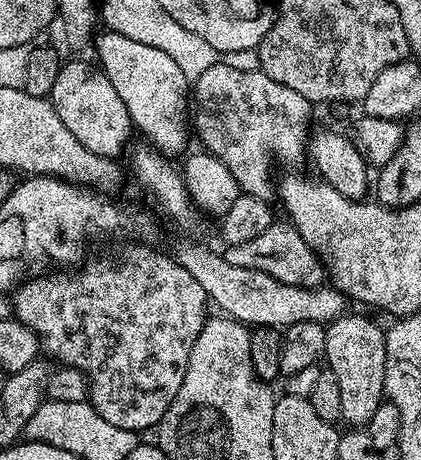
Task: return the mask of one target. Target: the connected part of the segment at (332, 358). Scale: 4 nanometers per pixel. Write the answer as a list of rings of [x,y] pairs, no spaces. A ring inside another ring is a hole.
[[[337,316],[325,327],[326,366],[338,378],[342,398],[342,420],[345,425],[355,426],[370,422],[374,410],[385,403],[384,383],[386,382],[386,332],[368,316]]]

